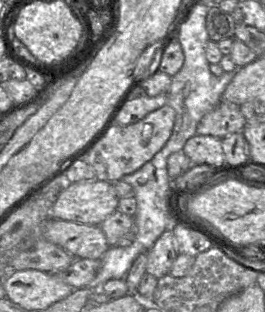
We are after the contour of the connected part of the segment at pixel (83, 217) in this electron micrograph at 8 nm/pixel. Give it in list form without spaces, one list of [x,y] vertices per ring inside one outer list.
[[[94,179],[67,183],[51,208],[51,218],[99,226],[118,208],[112,183]]]

